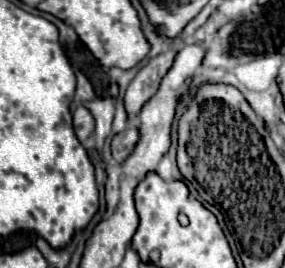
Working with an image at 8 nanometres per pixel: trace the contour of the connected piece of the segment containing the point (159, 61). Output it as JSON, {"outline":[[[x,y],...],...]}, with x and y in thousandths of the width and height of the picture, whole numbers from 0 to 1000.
{"outline":[[[589,187],[554,201],[547,216],[533,216],[463,299],[463,313],[449,321],[442,351],[435,351],[435,396],[442,396],[442,425],[463,448],[470,433],[484,433],[491,403],[547,351],[561,299],[575,291],[575,276],[596,261],[604,231],[611,231],[618,187]]]}

